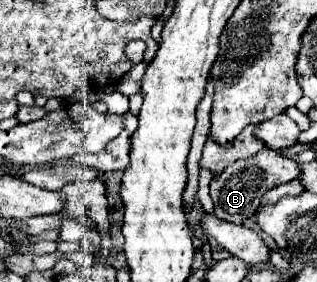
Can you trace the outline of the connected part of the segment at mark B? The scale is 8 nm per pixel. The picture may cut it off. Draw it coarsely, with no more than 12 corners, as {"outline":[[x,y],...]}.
{"outline":[[259,150],[211,178],[215,214],[241,224],[297,162]]}

